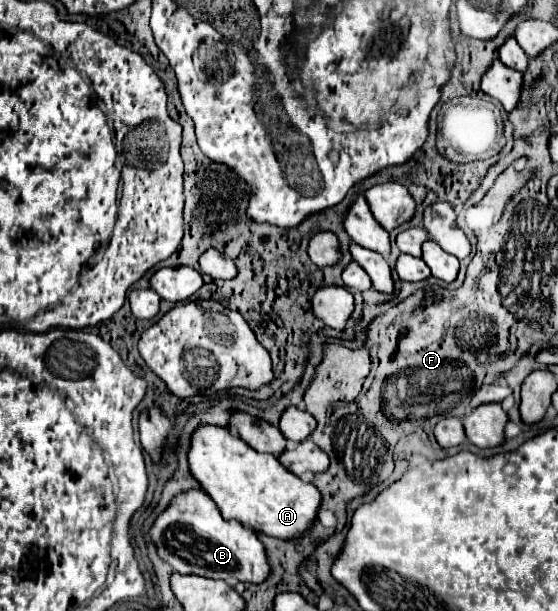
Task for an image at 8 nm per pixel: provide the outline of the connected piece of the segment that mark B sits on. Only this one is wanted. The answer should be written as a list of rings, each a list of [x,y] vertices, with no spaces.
[[[191,489],[183,495],[177,495],[165,513],[155,521],[151,529],[151,537],[159,549],[159,557],[163,557],[177,573],[195,573],[209,579],[223,579],[229,585],[239,581],[243,583],[263,583],[271,575],[271,565],[267,559],[267,549],[259,541],[257,533],[251,527],[241,525],[239,521],[225,521],[221,517],[219,507],[211,501],[211,497],[201,489]]]

